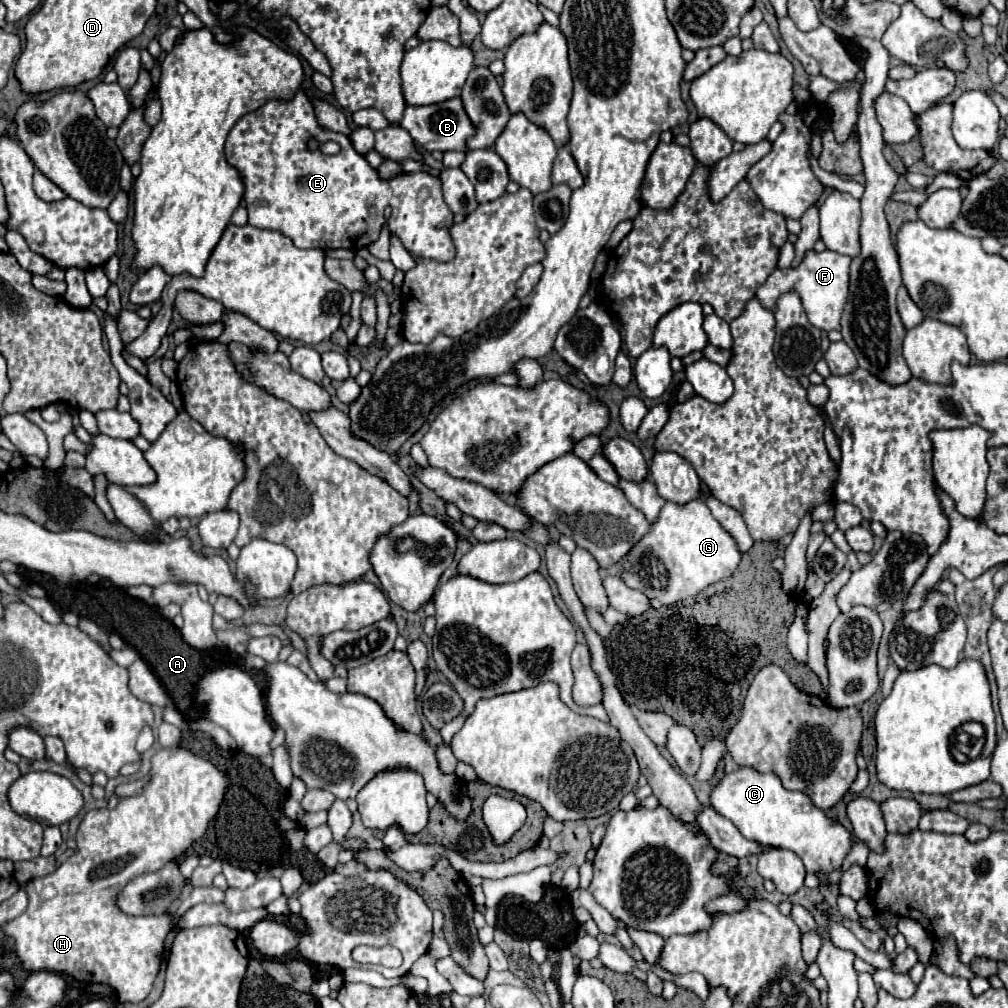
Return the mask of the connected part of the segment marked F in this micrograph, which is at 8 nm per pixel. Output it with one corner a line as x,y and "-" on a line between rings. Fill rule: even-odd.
808,251
804,261
792,269
776,269
768,281
764,285
758,287
756,297
762,301
764,307
768,309
776,309
776,299
784,293
784,291
796,291
802,297
806,315
810,319
810,323
820,329
820,331
840,331
840,317
844,311
844,303
848,299
848,271
850,271
850,257
846,255
838,255
834,251

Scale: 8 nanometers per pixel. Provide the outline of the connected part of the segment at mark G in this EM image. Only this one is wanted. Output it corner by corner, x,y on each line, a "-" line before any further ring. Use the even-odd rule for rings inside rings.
690,501
686,505
676,505
676,503
666,503
656,519
656,523
650,527
650,531
630,549
622,563
622,575
620,579
638,591
644,591
648,599
658,599
662,605
674,605
686,597
696,597
700,591
706,587
726,581
738,567
740,563
740,551
736,547
736,541
720,527
720,523
712,517
704,501
-
658,563
666,567
662,575
658,575

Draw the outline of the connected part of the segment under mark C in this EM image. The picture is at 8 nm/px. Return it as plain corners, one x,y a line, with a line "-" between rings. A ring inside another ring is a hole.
738,767
724,775
710,793
710,805
716,813
730,819
746,839
794,851
810,873
838,869
852,847
850,833
842,825
832,823
808,795
784,789
776,775
758,773
754,767

